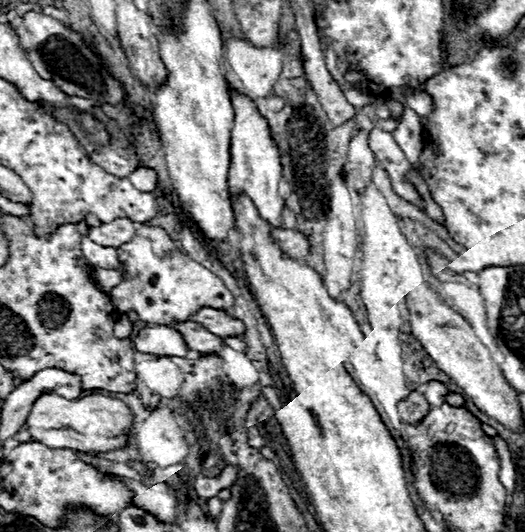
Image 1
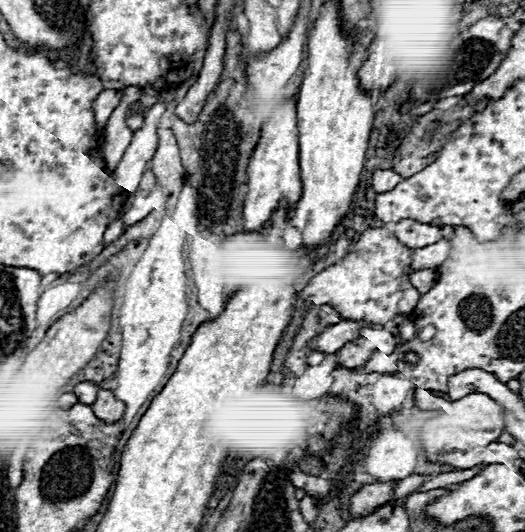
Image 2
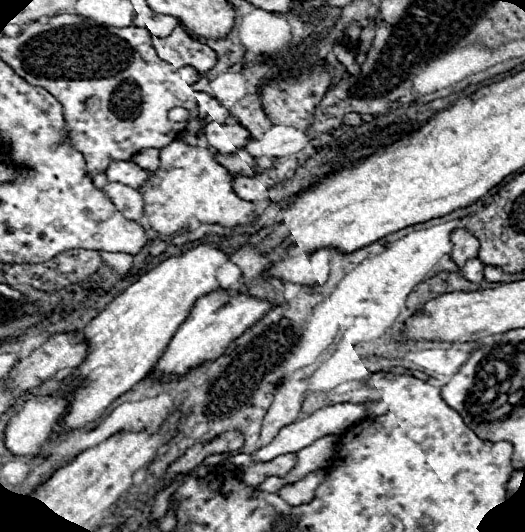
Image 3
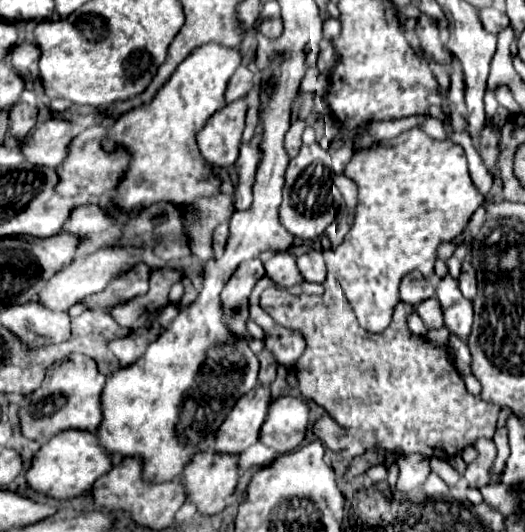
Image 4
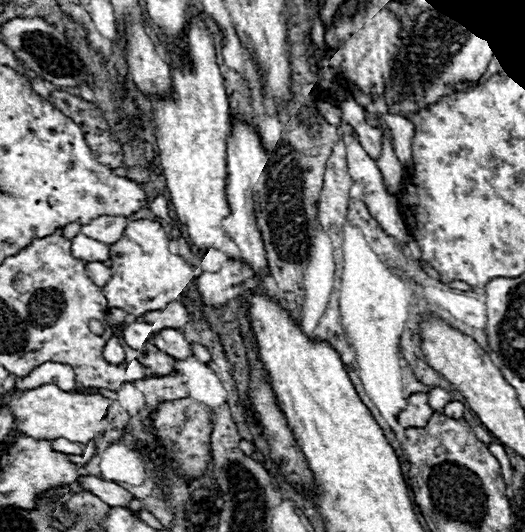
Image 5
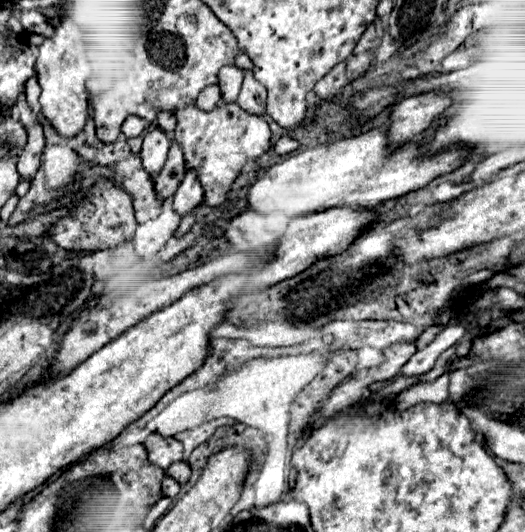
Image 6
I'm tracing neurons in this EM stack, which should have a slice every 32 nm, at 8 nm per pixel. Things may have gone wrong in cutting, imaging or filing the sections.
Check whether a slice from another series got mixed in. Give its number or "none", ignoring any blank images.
4

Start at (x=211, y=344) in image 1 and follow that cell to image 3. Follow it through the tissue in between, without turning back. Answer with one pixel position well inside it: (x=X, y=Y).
(x=235, y=134)

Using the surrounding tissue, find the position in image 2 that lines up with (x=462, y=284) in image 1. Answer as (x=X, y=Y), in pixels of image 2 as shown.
(x=59, y=284)

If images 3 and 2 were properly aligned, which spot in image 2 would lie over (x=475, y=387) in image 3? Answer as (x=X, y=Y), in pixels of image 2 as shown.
(x=13, y=300)

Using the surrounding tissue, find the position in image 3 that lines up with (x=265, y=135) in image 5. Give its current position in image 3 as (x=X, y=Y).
(x=198, y=368)

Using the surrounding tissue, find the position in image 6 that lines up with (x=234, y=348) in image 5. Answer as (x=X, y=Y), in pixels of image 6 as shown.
(x=194, y=261)

